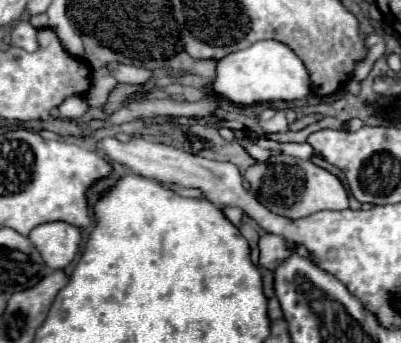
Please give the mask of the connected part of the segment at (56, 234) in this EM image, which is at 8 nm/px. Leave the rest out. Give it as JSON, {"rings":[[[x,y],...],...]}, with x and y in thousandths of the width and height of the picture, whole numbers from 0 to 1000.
{"rings":[[[165,647],[100,653],[75,676],[75,706],[105,741],[115,776],[165,781],[195,741],[204,711],[204,676]]]}

